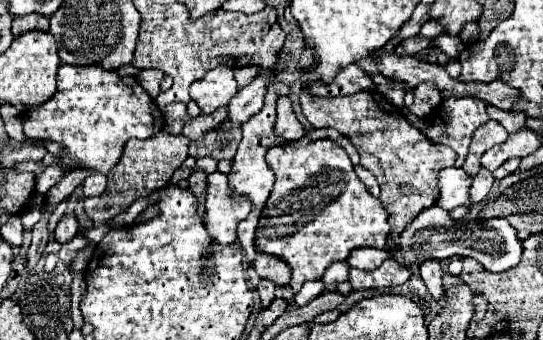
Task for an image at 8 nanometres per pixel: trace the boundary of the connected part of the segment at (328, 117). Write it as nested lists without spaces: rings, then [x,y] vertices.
[[[304,89],[300,103],[312,127],[334,127],[358,149],[360,165],[372,171],[380,183],[380,201],[390,213],[394,237],[398,237],[406,225],[420,215],[420,211],[438,201],[438,173],[454,165],[456,153],[446,145],[432,145],[426,141],[424,133],[412,127],[404,113],[390,105],[390,101],[378,91],[360,91],[346,97],[318,97]]]

